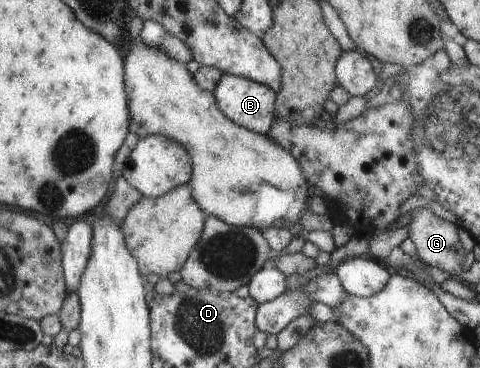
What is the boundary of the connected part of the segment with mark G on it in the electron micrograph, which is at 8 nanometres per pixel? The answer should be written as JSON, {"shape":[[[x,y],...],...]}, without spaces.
{"shape":[[[424,207],[410,211],[406,224],[408,237],[414,247],[416,256],[424,264],[444,270],[450,277],[461,271],[464,249],[457,237],[457,226],[437,217]]]}

